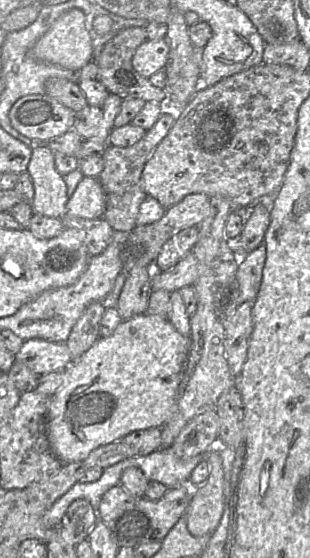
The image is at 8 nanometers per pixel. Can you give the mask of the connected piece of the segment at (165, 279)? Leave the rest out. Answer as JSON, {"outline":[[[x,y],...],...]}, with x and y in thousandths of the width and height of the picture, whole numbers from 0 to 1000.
{"outline":[[[613,450],[565,478],[513,486],[487,496],[487,518],[535,520],[545,525],[619,513],[642,496],[642,470]]]}

